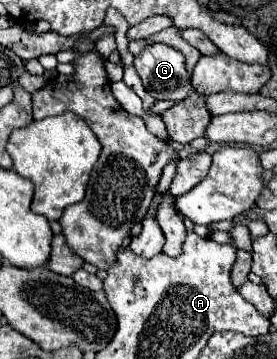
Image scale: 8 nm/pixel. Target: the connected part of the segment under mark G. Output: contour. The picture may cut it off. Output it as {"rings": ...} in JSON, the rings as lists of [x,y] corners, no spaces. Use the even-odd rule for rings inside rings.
{"rings":[[[167,44],[147,46],[135,56],[133,66],[155,100],[183,100],[189,96],[185,56],[179,50]]]}

